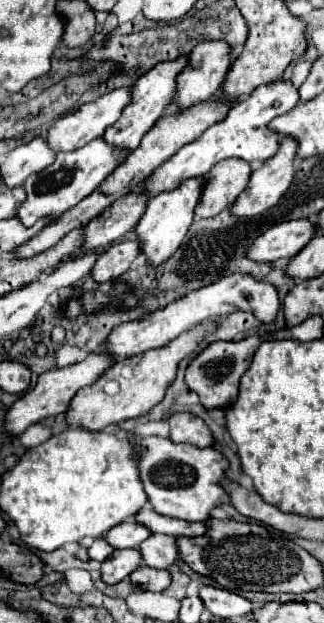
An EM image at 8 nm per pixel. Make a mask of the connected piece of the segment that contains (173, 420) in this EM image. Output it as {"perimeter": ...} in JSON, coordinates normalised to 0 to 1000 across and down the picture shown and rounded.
{"perimeter":[[[534,663],[522,669],[522,682],[522,701],[534,711],[590,711],[608,717],[651,717],[664,711],[664,701],[633,682],[633,676],[590,663]]]}

